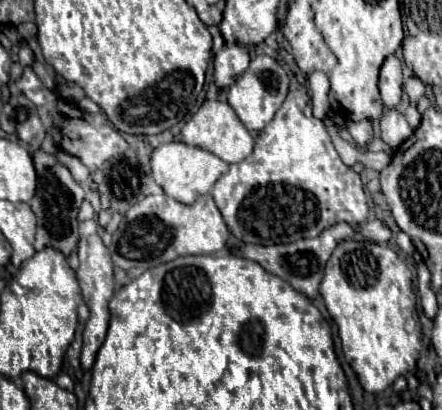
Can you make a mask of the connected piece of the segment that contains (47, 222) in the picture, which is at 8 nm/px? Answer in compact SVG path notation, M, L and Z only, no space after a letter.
M38 149L32 155L32 159L34 159L36 173L38 173L38 189L30 201L30 207L38 219L34 249L42 251L50 247L50 249L60 251L64 257L70 257L70 253L74 253L78 245L78 209L86 193L80 187L80 183L74 181L70 171L56 159L56 155Z

